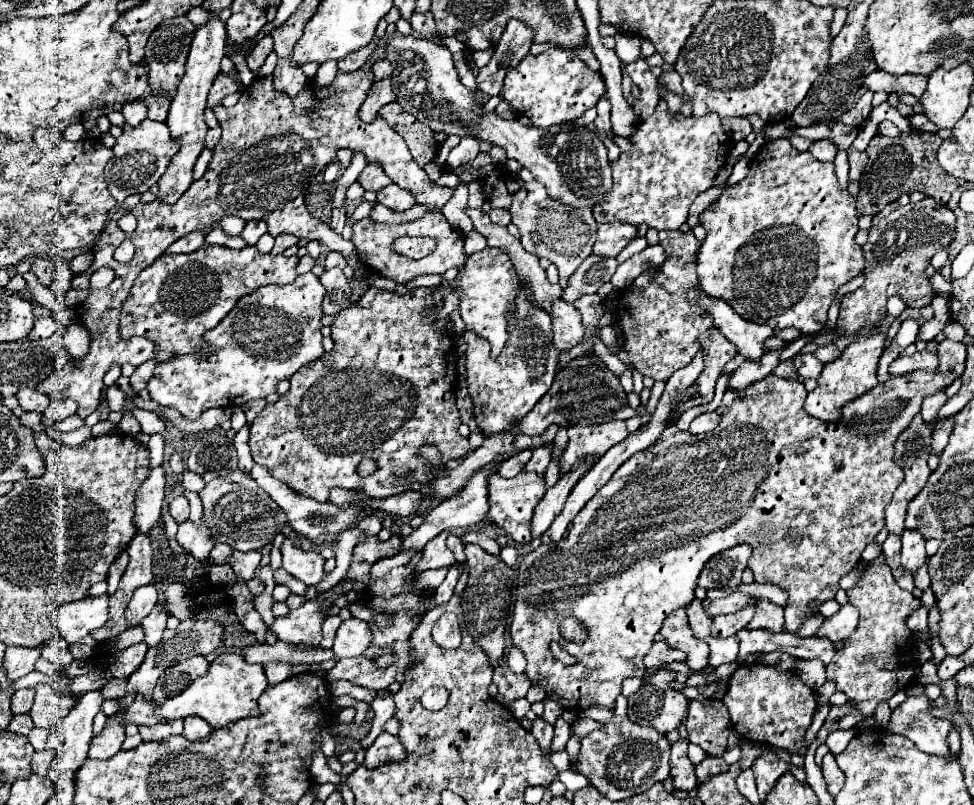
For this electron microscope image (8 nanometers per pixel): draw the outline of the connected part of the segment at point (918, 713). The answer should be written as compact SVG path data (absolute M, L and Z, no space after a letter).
M925 694L909 696L899 708L893 710L887 730L909 738L923 752L949 756L951 750L947 746L947 734L951 730L951 722L935 718L929 712L929 706L931 702Z

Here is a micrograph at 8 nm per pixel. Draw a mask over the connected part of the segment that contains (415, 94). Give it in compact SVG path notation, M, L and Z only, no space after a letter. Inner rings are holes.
M395 34L385 46L385 58L395 68L393 76L397 76L397 82L393 82L395 102L431 130L443 130L447 136L455 134L459 138L471 136L479 142L503 148L507 158L517 160L523 168L531 170L535 180L545 184L551 198L573 208L593 208L611 188L607 148L593 130L573 122L539 130L535 126L521 126L519 120L505 120L495 112L485 112L483 92L465 88L455 70L451 52L431 40ZM421 80L425 88L421 88Z

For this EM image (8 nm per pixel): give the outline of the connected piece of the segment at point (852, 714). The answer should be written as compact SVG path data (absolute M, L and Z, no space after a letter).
M845 704L845 706L831 706L825 724L821 726L821 730L817 732L817 740L821 744L825 744L827 734L835 732L835 730L851 730L853 726L857 726L863 720L863 716L859 714L859 710L853 704Z

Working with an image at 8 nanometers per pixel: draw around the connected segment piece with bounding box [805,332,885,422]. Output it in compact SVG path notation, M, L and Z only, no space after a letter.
M873 332L865 338L855 340L847 350L843 350L841 358L825 364L819 380L817 380L817 388L807 394L805 400L805 412L811 414L813 418L821 418L827 422L839 422L841 420L841 408L863 396L865 392L869 392L871 388L877 386L877 362L881 358L885 350L885 334L883 332Z

